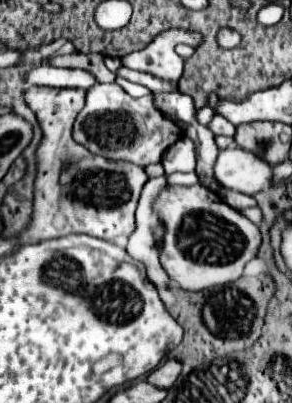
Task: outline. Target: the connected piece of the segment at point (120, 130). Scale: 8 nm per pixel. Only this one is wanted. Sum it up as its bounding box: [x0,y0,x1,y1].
[73,83,181,167]

